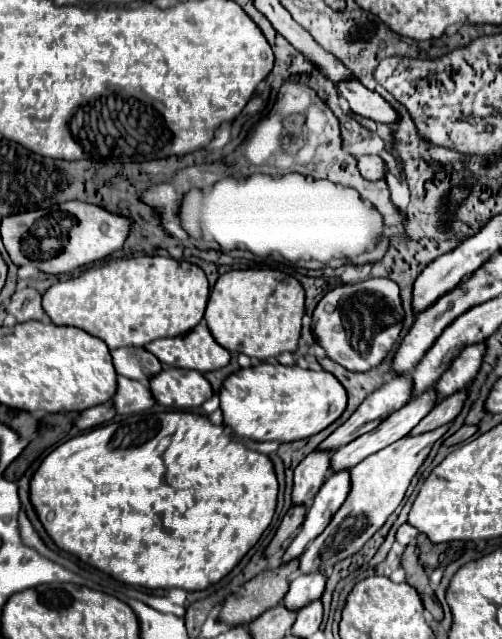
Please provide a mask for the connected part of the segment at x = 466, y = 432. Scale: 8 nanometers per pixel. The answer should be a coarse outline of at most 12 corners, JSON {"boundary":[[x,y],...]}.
{"boundary":[[474,425],[462,427],[450,437],[450,445],[466,441],[476,433]]}

